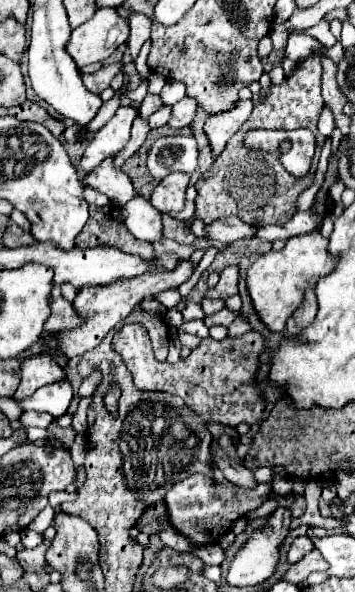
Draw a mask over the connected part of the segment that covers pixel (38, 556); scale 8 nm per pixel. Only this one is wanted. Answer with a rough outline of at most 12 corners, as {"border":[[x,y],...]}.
{"border":[[50,541],[34,549],[20,549],[16,561],[28,573],[44,571]]}

